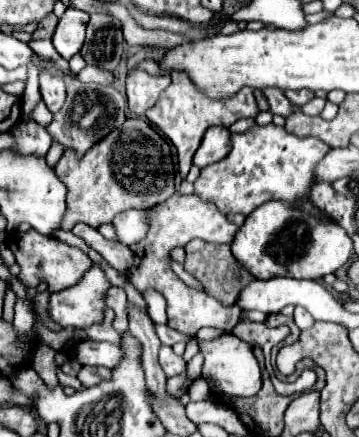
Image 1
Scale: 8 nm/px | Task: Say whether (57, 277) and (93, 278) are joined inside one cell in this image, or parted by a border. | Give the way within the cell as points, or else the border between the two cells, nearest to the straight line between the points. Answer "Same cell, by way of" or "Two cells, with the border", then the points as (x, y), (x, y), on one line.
Two cells, with the border (63, 328), (60, 324), (52, 321), (50, 317), (47, 306), (49, 296), (62, 289), (73, 287), (84, 276), (84, 273), (90, 269), (93, 263)

